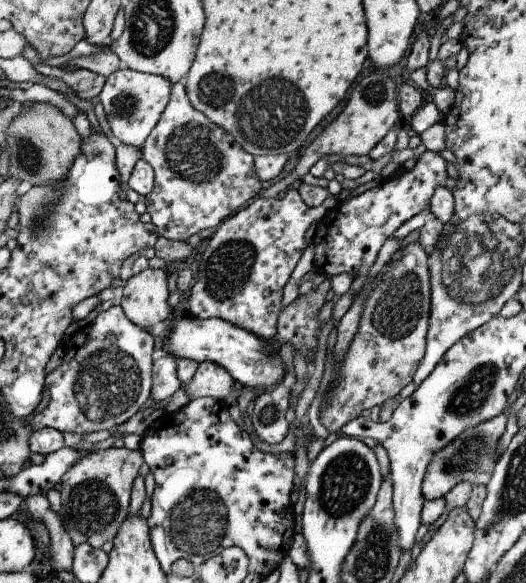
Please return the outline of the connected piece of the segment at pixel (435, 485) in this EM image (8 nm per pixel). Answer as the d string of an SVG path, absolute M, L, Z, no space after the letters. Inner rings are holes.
M502 413L493 419L480 423L474 428L468 428L457 436L450 445L446 445L429 462L426 474L424 475L421 491L426 501L442 499L444 494L448 494L459 482L487 484L490 480L495 462L499 456L497 454L497 442L500 435L505 431L508 418Z

